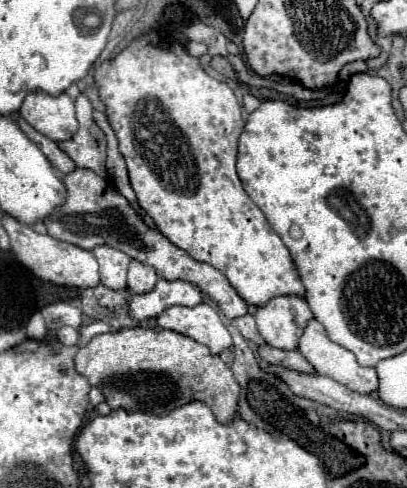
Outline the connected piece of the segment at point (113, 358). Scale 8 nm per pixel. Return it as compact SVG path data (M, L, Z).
M132 327L102 333L96 335L88 345L78 349L74 365L78 375L86 377L92 387L98 387L102 391L106 403L112 409L124 407L146 413L166 413L168 409L176 409L188 401L198 399L212 409L220 423L232 421L232 417L240 415L258 429L264 429L276 437L288 437L284 431L276 429L258 413L254 413L246 399L242 399L240 411L240 387L236 385L232 369L218 355L212 355L206 345L200 345L176 331Z

